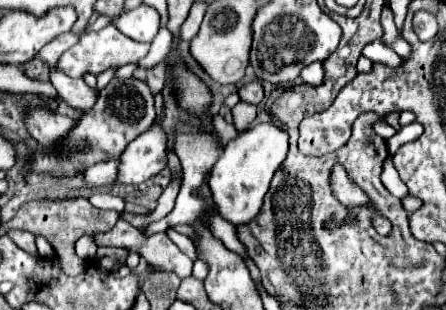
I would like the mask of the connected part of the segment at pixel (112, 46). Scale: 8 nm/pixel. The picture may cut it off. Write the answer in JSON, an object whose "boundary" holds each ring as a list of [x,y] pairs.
{"boundary":[[[106,25],[100,31],[86,31],[74,47],[70,47],[68,51],[62,53],[58,65],[70,77],[84,77],[86,73],[98,77],[100,73],[104,73],[108,69],[120,69],[128,63],[136,63],[138,59],[142,59],[148,53],[148,49],[150,49],[148,43],[136,43],[136,41],[128,39],[126,35],[122,35],[114,25]]]}

